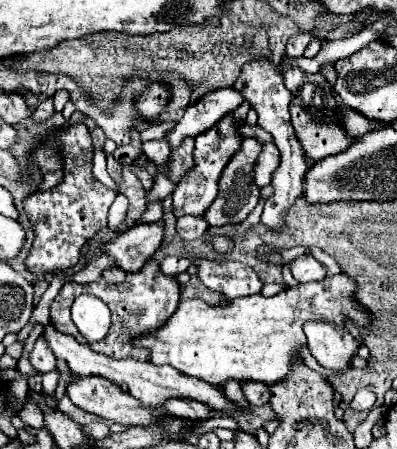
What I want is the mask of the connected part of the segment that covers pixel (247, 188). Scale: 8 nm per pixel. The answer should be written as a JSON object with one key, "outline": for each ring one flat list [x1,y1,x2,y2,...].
{"outline":[[244,138,242,148,236,156,232,156,232,160,226,164,222,176,220,176,220,192,216,196,216,200,210,204,208,212,204,212,204,220,210,226,224,226,224,224,238,224,244,222,246,216,254,210,254,206,258,204,258,194,260,190,254,184,254,176,252,176,252,166,258,158,262,150,262,144,256,142,254,138]]}

